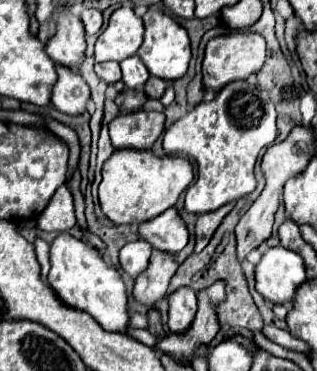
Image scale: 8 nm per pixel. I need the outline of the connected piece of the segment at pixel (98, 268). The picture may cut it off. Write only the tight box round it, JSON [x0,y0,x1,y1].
[48,233,130,333]

